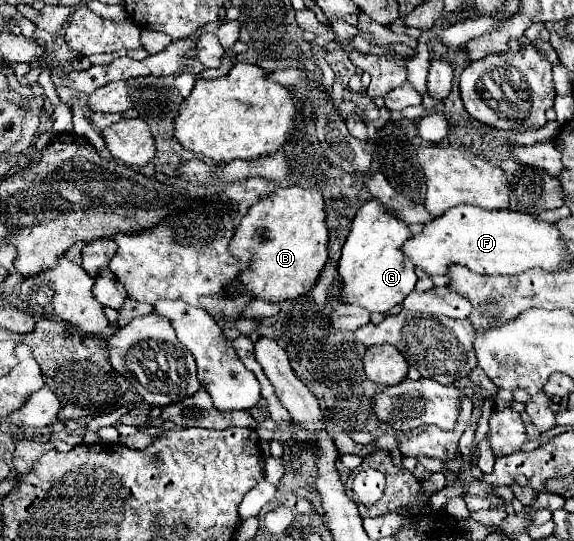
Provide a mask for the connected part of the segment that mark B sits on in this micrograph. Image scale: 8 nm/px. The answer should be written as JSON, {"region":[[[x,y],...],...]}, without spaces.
{"region":[[[290,186],[260,198],[242,218],[230,242],[230,252],[248,264],[240,280],[256,298],[278,302],[306,294],[328,262],[328,226],[322,192],[318,188]]]}

